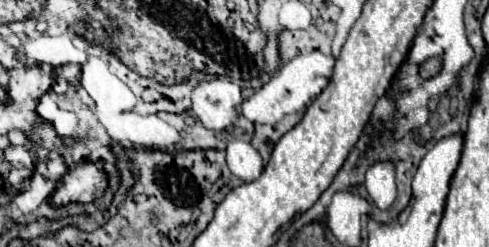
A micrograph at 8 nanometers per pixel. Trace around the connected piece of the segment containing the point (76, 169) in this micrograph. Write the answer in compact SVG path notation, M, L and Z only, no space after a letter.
M77 160L65 164L65 172L57 178L51 192L51 206L61 208L71 202L89 204L105 194L109 188L109 176L105 172L105 160Z

